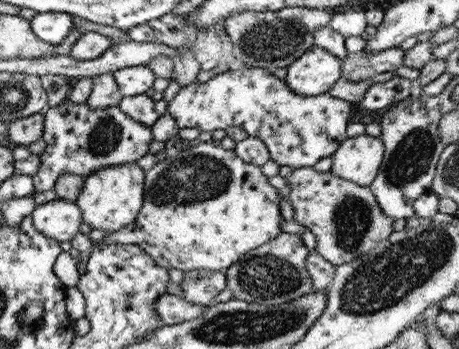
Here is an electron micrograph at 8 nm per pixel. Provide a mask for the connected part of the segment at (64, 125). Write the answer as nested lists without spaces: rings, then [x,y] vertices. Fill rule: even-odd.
[[[67,99],[55,107],[46,107],[43,111],[42,139],[45,141],[45,148],[40,154],[41,165],[38,171],[31,175],[31,185],[35,187],[33,194],[37,190],[51,190],[55,178],[62,173],[80,175],[84,178],[89,172],[105,166],[135,162],[148,153],[153,136],[149,126],[133,121],[116,105],[107,109],[89,109],[86,103],[75,104]]]

